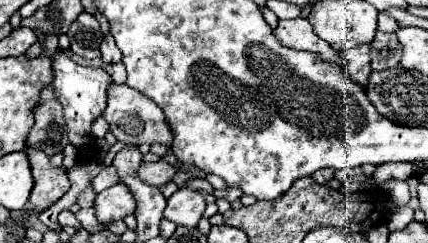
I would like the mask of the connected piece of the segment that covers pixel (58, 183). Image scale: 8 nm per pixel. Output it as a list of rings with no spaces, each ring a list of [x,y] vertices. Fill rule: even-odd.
[[[27,148],[25,150],[33,168],[33,192],[29,198],[29,208],[35,214],[41,214],[43,210],[51,208],[69,188],[71,182],[65,176],[63,168],[53,168],[49,164],[49,156],[43,156],[43,152],[39,152],[37,148]]]

